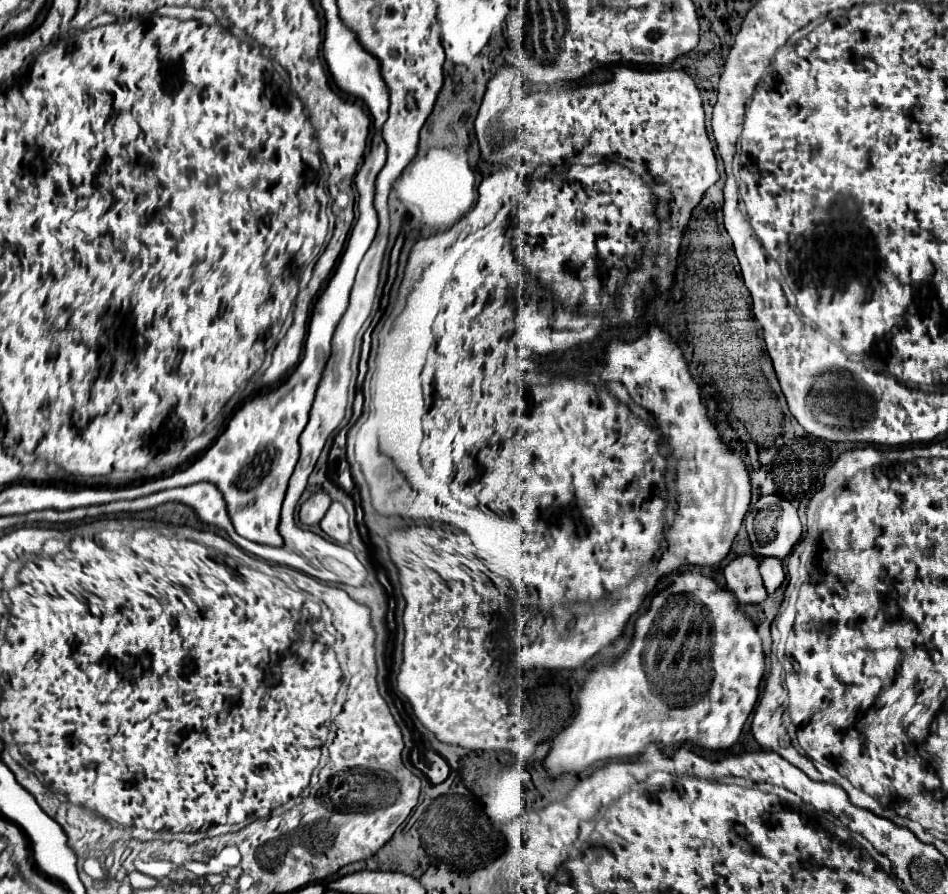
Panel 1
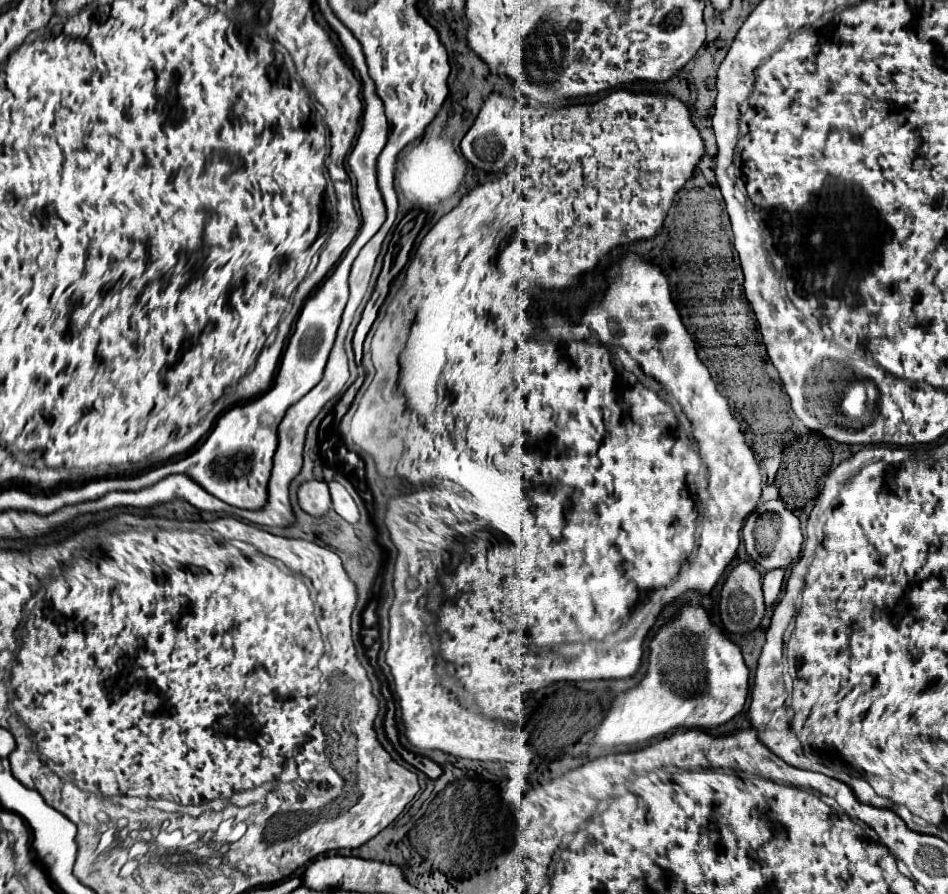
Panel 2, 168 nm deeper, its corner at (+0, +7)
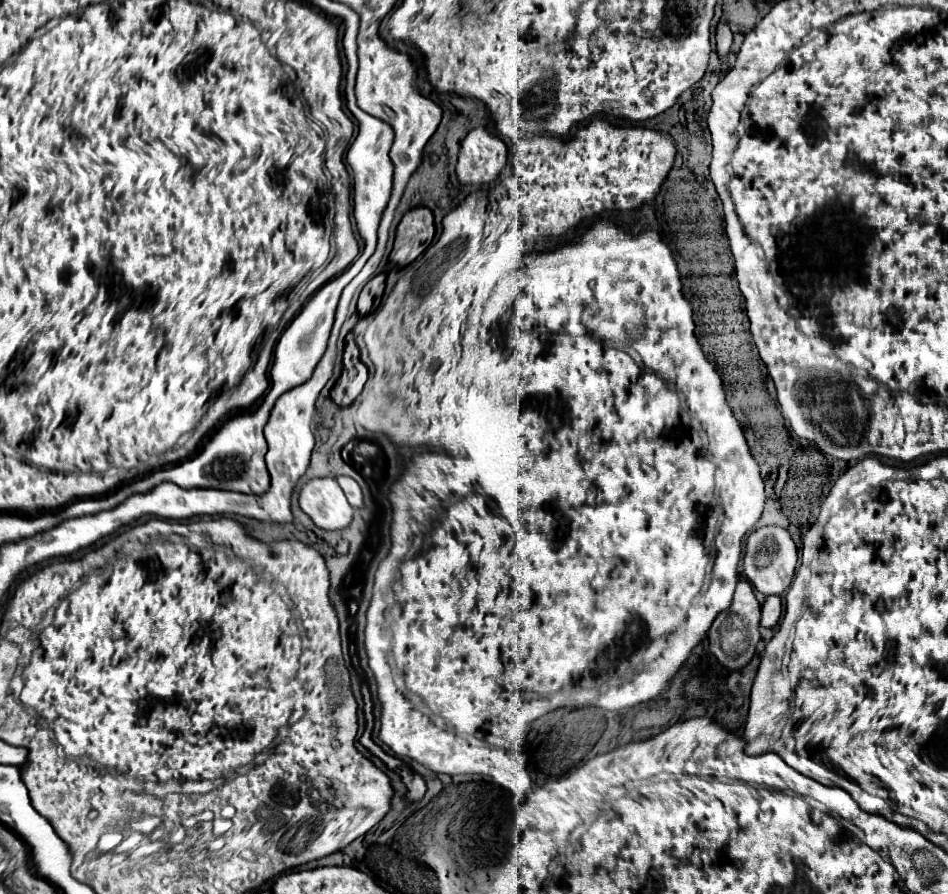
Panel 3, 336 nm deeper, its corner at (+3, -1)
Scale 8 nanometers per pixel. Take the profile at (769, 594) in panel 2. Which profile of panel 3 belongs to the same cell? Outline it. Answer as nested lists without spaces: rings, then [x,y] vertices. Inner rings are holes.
[[[776,595],[766,597],[764,607],[762,607],[762,623],[760,623],[760,625],[772,629],[772,627],[780,621],[780,615],[782,615],[782,603],[780,603],[780,597],[776,597]]]

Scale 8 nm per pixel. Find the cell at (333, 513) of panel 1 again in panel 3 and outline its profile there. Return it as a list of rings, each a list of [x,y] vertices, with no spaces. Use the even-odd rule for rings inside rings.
[[[340,475],[340,477],[338,477],[338,483],[340,483],[340,487],[344,489],[348,501],[350,501],[356,509],[360,509],[364,495],[362,495],[362,487],[358,485],[358,481],[352,479],[352,477],[348,477],[348,475]]]

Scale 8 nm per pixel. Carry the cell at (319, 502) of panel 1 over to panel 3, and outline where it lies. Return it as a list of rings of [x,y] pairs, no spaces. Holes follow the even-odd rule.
[[[334,477],[308,481],[300,491],[300,507],[316,527],[326,531],[346,529],[354,515],[354,507]]]

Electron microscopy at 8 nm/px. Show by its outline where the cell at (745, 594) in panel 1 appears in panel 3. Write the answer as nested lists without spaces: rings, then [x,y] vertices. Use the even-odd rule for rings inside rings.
[[[740,581],[732,599],[730,609],[726,609],[724,613],[720,613],[708,633],[710,639],[710,653],[718,659],[718,663],[722,667],[726,667],[728,671],[738,671],[742,667],[746,667],[750,663],[750,659],[754,657],[756,651],[756,643],[760,641],[760,603],[754,597],[752,585],[748,581]]]

